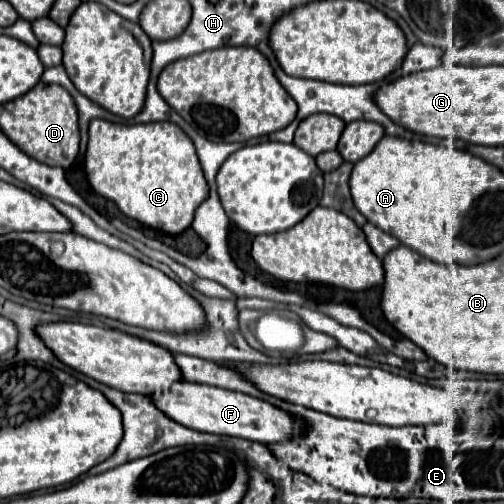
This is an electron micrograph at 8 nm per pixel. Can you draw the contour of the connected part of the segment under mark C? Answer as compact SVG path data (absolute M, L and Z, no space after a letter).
M92 119L84 169L94 191L114 201L126 217L132 217L148 227L164 229L166 233L182 233L188 229L188 225L192 225L192 213L196 213L198 205L208 199L208 183L204 181L194 143L176 123L170 121L120 125L106 119Z

